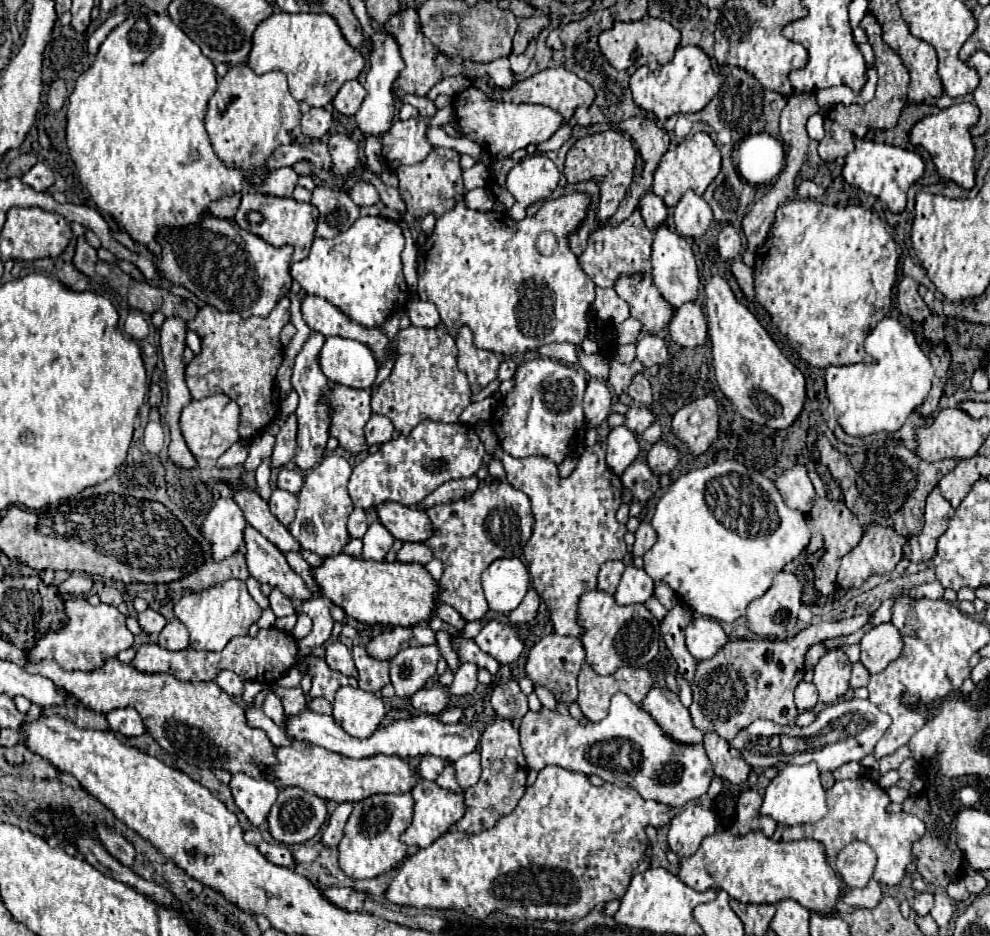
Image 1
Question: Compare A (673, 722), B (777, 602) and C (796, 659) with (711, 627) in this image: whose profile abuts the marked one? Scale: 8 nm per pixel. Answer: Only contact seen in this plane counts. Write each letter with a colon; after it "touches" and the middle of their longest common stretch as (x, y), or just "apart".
A: apart
B: apart
C: touches (714, 655)

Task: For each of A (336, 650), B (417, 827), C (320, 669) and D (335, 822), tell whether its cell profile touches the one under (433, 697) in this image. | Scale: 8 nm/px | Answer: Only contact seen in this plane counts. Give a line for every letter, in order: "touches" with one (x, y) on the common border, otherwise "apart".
A: apart
B: apart
C: apart
D: apart

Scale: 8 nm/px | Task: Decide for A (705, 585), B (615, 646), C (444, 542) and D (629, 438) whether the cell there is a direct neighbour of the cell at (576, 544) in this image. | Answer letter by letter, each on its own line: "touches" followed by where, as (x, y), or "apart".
A: apart
B: touches (578, 611)
C: touches (530, 508)
D: touches (607, 462)

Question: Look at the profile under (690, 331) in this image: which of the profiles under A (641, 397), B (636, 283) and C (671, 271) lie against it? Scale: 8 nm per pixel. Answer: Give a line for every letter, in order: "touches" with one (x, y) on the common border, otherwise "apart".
A: apart
B: touches (671, 317)
C: touches (684, 303)

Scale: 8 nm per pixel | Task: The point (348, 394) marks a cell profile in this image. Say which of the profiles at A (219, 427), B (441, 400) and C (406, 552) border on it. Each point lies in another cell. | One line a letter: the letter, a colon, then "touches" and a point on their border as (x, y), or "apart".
A: apart
B: touches (370, 402)
C: apart

